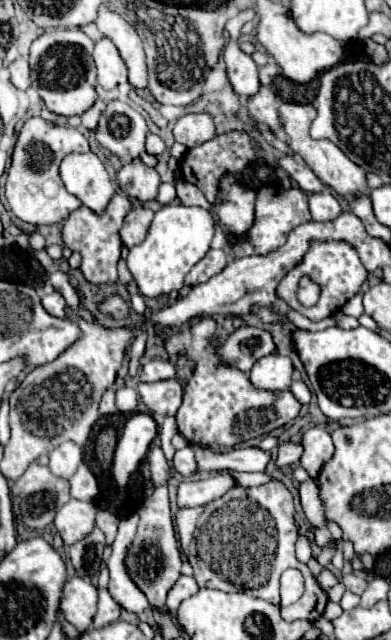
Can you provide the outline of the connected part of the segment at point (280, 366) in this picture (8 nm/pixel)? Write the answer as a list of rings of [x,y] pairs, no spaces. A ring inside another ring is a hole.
[[[270,353],[254,363],[250,381],[254,387],[266,391],[288,389],[292,383],[292,361],[280,353]]]

